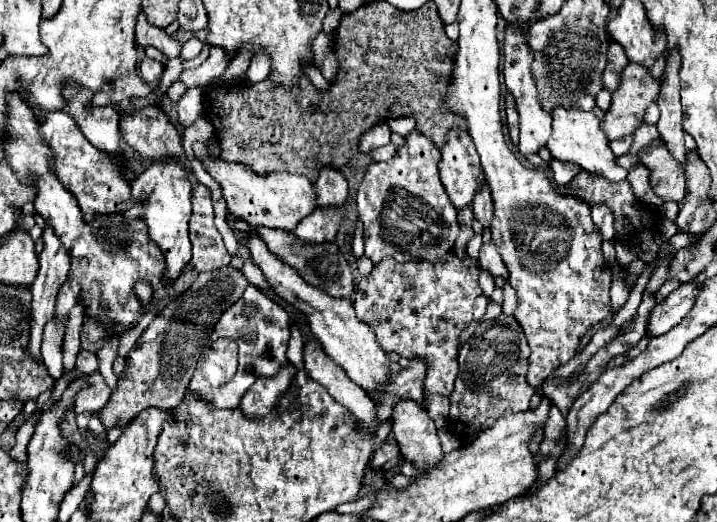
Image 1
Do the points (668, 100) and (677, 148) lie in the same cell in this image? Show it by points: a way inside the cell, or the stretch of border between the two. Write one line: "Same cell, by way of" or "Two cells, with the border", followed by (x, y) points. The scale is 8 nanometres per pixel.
Same cell, by way of (666, 132)

